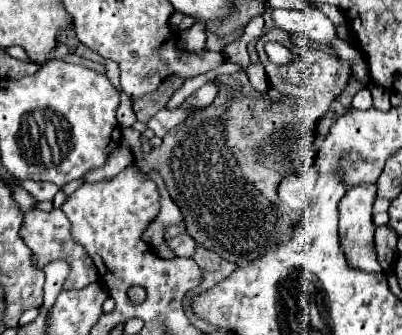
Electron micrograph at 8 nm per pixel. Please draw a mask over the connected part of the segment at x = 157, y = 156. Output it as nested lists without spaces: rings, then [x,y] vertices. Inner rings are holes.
[[[281,29],[265,33],[257,41],[257,53],[271,87],[281,93],[281,99],[273,99],[267,105],[261,97],[251,99],[213,79],[219,87],[213,105],[167,133],[159,149],[139,155],[139,139],[125,139],[137,169],[143,173],[161,173],[173,203],[185,217],[187,233],[199,245],[205,245],[205,249],[219,253],[231,263],[237,263],[239,257],[253,261],[257,255],[287,239],[283,237],[283,229],[279,229],[279,211],[273,211],[279,203],[277,185],[283,177],[297,173],[297,163],[303,167],[305,159],[309,163],[313,161],[317,155],[313,149],[317,121],[329,111],[331,101],[347,87],[351,77],[351,65],[335,53],[319,49],[302,51]],[[267,41],[279,41],[291,48],[293,63],[281,67],[269,61],[263,49]],[[233,157],[237,167],[233,167]]]

